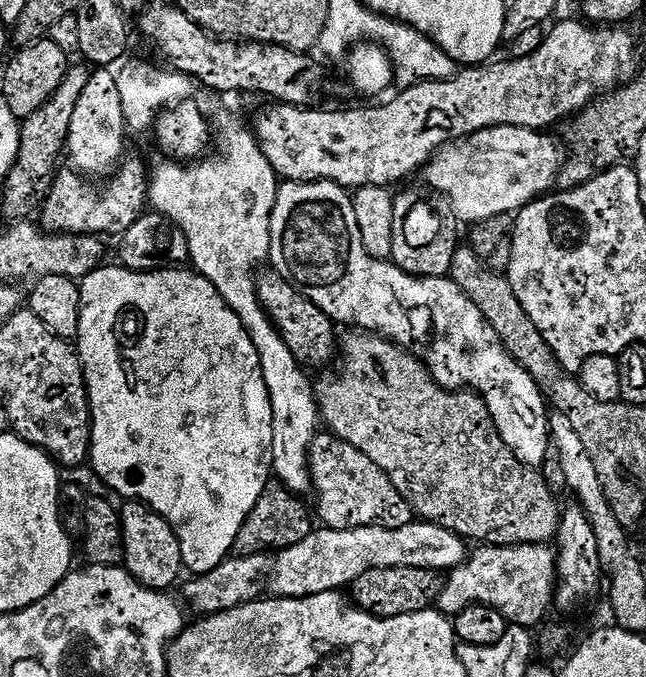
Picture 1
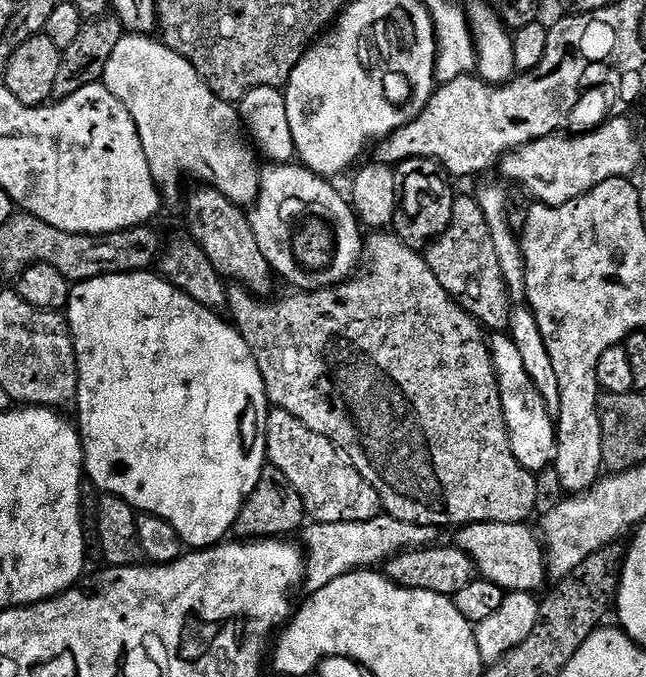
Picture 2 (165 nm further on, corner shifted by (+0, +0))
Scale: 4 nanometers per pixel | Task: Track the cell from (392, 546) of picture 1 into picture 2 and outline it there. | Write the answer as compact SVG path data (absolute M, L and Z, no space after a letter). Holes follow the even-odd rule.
M527 523L470 524L455 533L454 544L472 559L483 579L494 582L508 592L535 593L536 588L546 580L546 561L541 537L528 527Z

